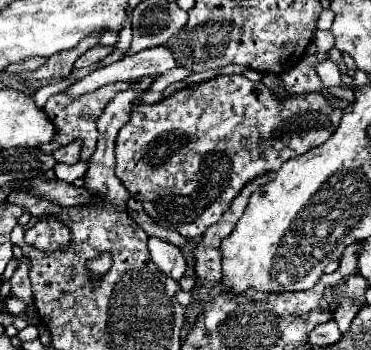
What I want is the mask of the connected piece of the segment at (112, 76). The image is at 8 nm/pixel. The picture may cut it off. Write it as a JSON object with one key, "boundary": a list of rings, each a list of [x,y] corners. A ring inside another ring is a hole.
{"boundary":[[[152,47],[140,53],[134,53],[134,55],[126,55],[124,59],[86,75],[84,79],[80,79],[76,85],[66,89],[64,93],[68,97],[80,97],[88,91],[102,87],[104,83],[130,81],[130,79],[140,79],[148,75],[162,75],[176,67],[180,67],[180,63],[176,61],[176,57],[172,55],[168,47]]]}

